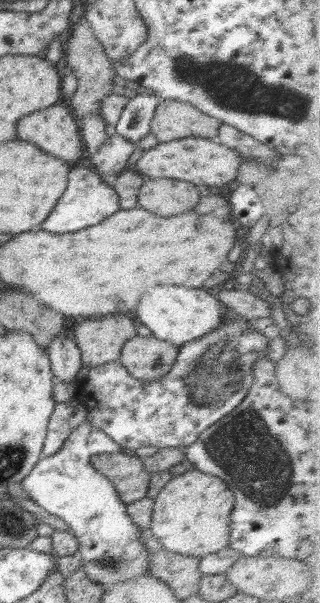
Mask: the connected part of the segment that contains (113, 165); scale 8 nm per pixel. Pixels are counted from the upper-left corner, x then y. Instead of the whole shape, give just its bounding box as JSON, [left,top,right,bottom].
[89,134,138,178]

